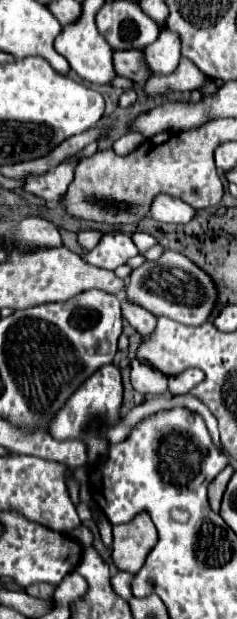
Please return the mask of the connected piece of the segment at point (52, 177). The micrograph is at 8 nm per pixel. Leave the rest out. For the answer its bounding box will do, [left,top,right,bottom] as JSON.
[22,142,98,202]

